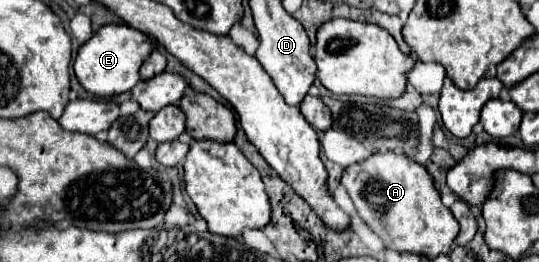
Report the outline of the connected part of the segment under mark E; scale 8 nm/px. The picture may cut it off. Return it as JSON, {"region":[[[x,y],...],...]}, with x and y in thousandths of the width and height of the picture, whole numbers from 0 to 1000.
{"region":[[[191,95],[161,164],[150,172],[135,263],[147,317],[173,363],[213,370],[247,340],[258,309],[258,256],[288,195],[291,156],[280,134],[269,134],[236,95]]]}

